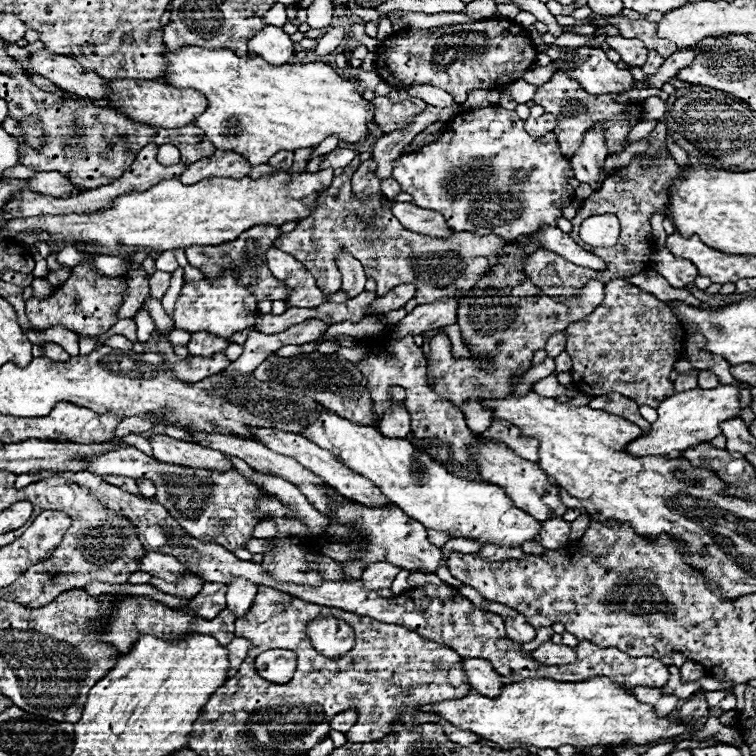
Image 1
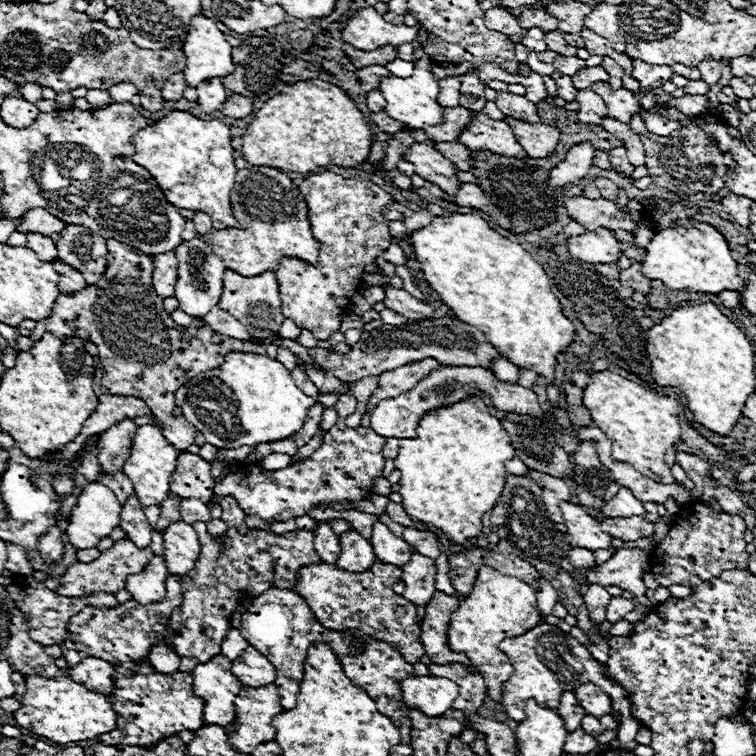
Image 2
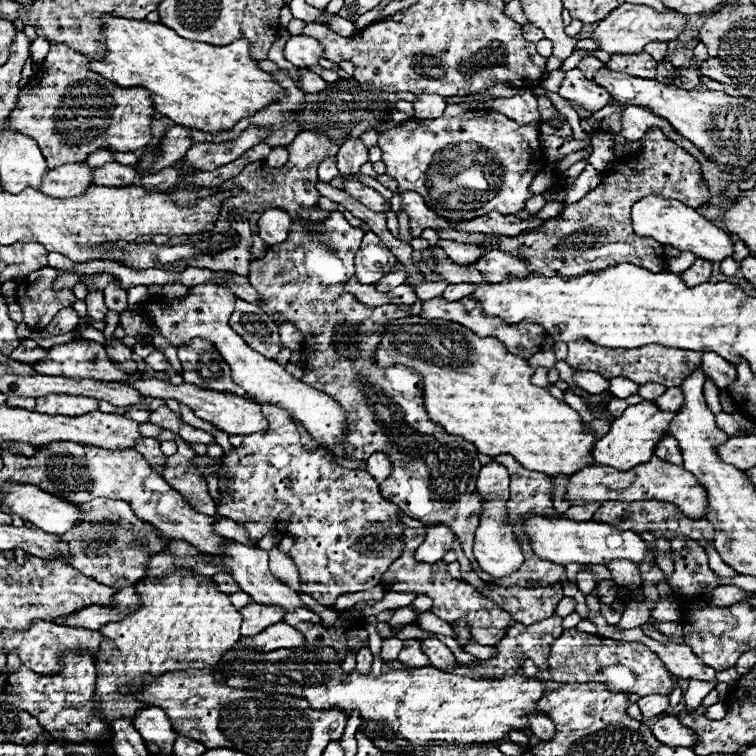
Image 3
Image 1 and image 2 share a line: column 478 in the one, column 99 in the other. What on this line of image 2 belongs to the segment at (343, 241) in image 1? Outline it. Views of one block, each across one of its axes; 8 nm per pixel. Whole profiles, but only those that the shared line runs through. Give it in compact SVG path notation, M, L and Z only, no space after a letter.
M70 224L56 242L58 258L82 272L88 284L96 284L106 270L106 240L96 232Z

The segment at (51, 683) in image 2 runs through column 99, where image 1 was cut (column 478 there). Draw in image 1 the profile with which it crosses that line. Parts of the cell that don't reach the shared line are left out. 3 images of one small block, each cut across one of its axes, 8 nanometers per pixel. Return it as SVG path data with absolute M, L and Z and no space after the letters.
M526 678L524 682L514 682L502 686L500 696L488 698L478 694L474 688L460 700L444 700L436 704L420 706L422 712L432 712L448 720L452 726L470 730L484 740L492 740L496 744L530 744L536 748L558 748L564 744L586 748L586 746L616 746L616 744L630 744L640 746L648 742L656 742L660 738L672 738L686 732L686 724L676 722L672 716L656 716L650 704L638 702L624 686L612 684L608 678L592 678L584 682L556 682L550 678Z

